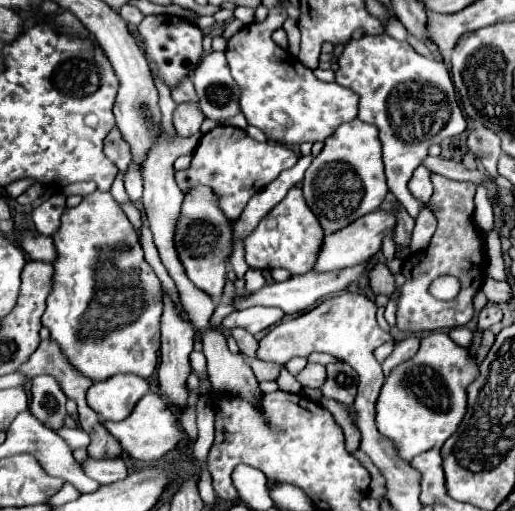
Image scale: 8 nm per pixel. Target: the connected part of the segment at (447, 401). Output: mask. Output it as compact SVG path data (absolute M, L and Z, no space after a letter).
M442 331L424 337L418 353L390 371L376 401L376 427L380 435L394 441L400 459L412 461L434 445L442 445L456 431L464 417L466 387L476 375L478 365L468 357L466 347L456 345Z

